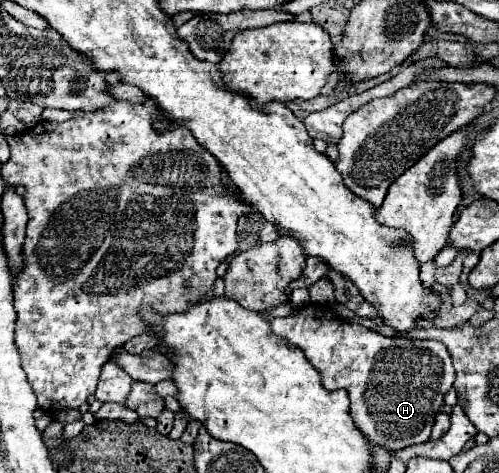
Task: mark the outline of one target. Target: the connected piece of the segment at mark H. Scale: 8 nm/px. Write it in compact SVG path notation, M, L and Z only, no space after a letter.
M304 306L300 314L272 320L274 334L286 338L292 346L300 348L308 362L320 372L326 390L346 390L350 396L350 416L358 430L370 444L386 450L402 450L430 438L434 418L444 402L444 394L454 384L454 368L450 352L442 342L412 340L412 338L386 338L360 324L342 322L326 306Z

